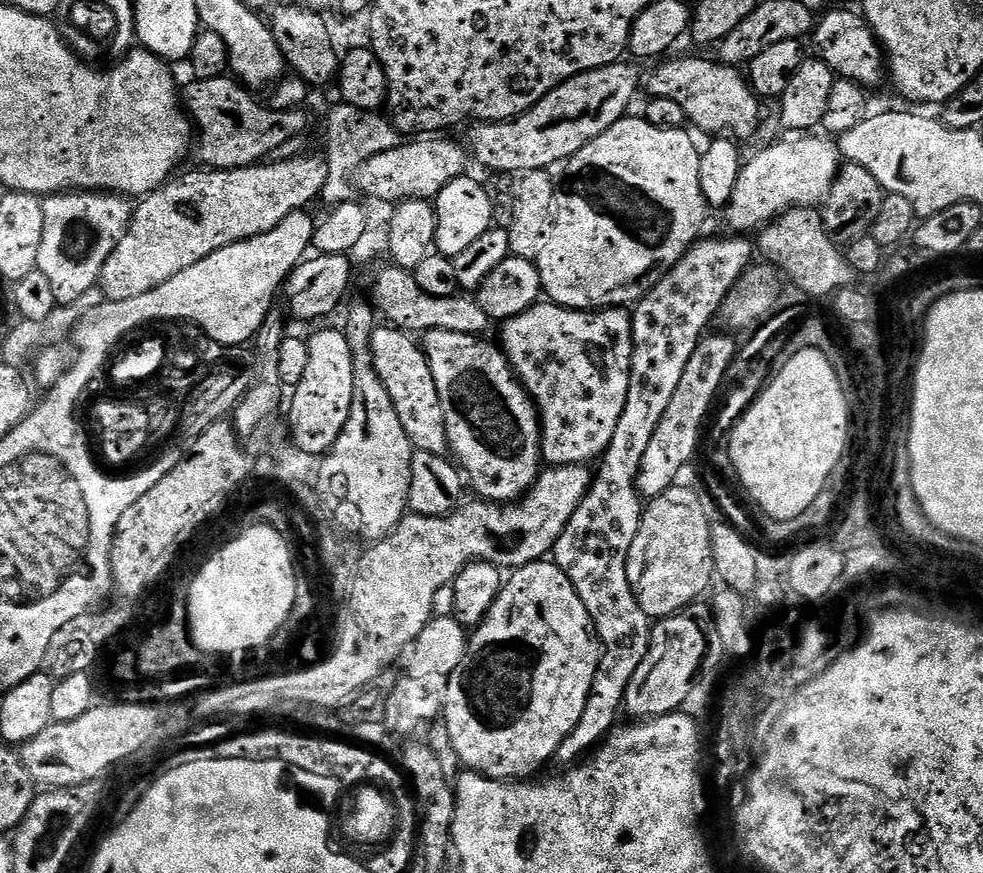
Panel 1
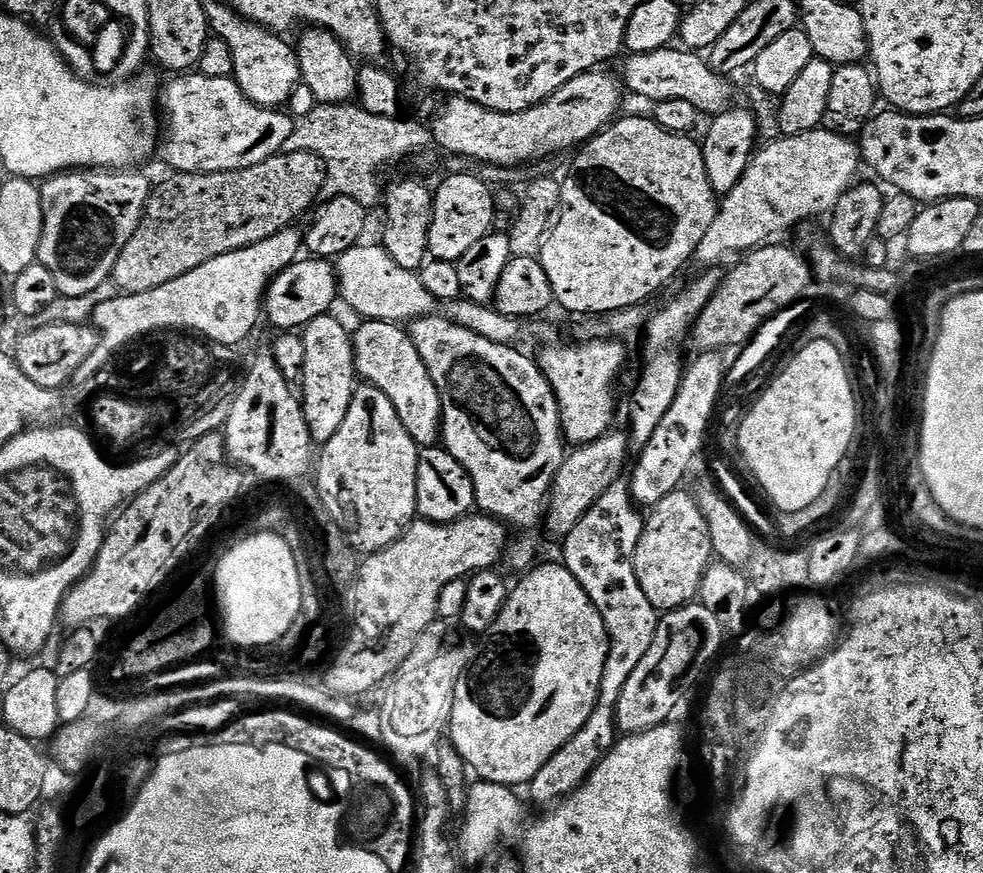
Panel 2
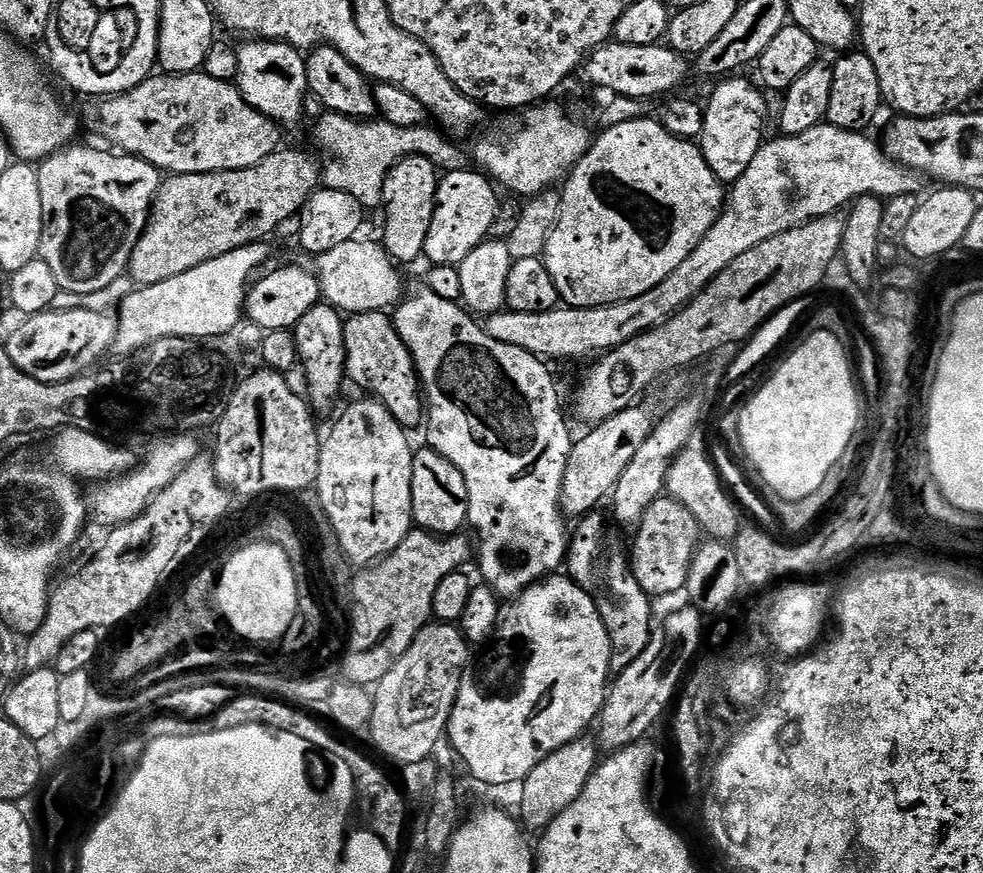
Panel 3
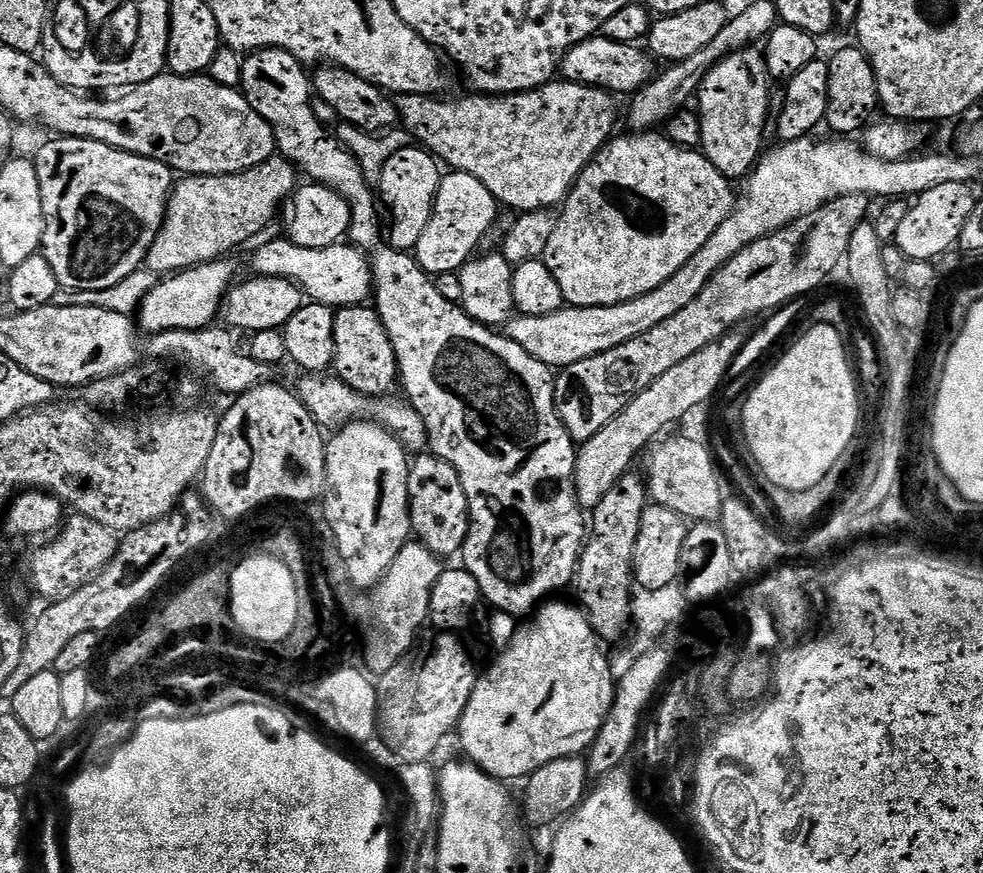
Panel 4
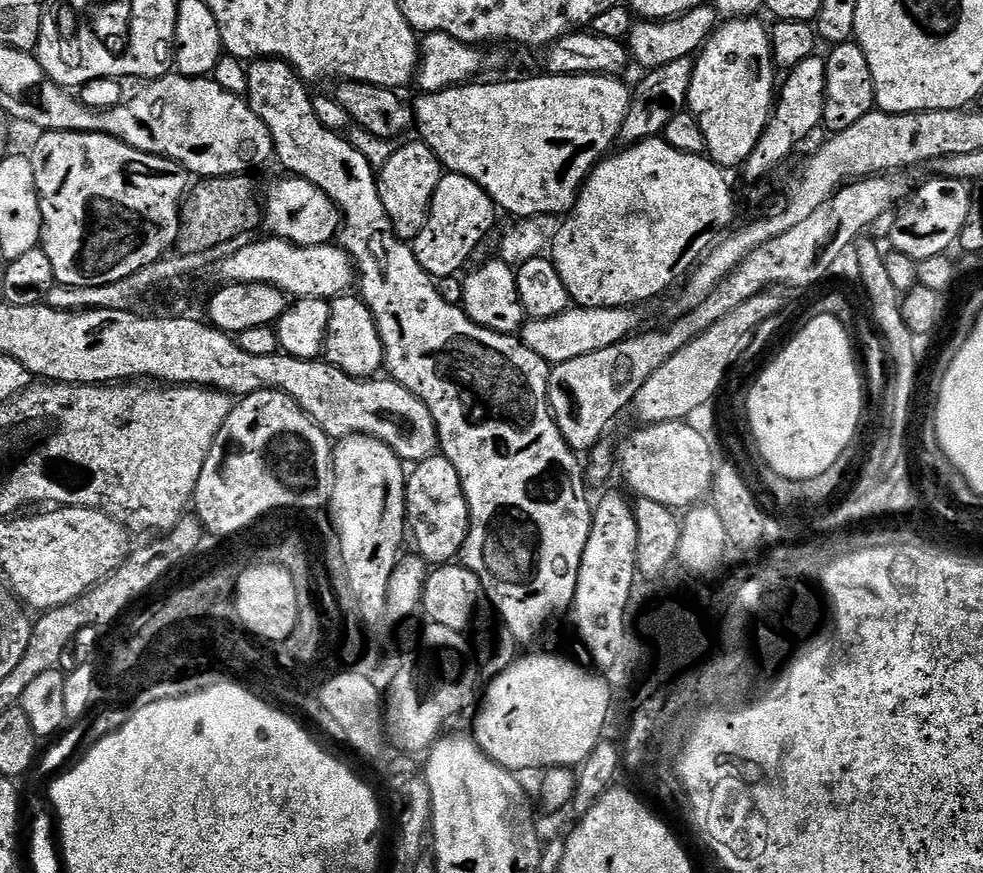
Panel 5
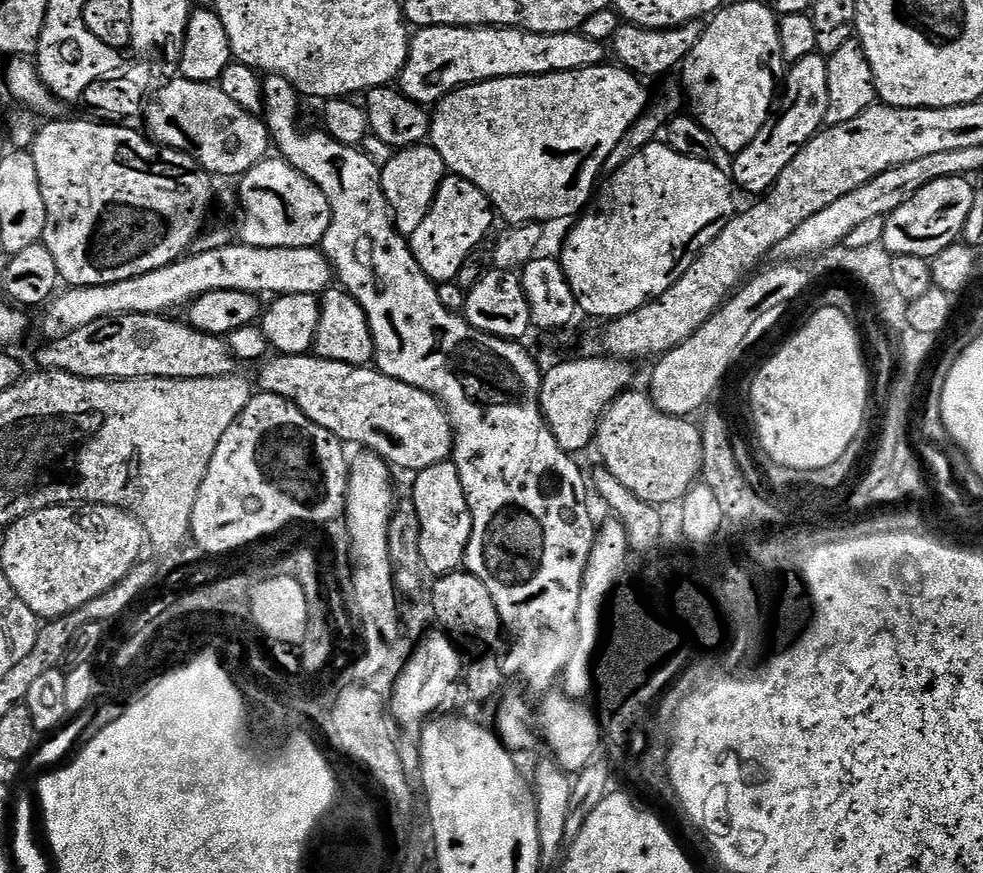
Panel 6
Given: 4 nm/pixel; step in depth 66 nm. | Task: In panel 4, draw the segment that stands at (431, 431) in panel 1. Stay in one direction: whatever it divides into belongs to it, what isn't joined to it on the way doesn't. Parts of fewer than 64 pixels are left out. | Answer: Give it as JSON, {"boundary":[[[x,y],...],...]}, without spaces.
{"boundary":[[[372,306],[342,308],[336,312],[334,322],[334,358],[332,368],[346,386],[364,396],[386,396],[398,384],[398,369],[394,346],[382,318]]]}

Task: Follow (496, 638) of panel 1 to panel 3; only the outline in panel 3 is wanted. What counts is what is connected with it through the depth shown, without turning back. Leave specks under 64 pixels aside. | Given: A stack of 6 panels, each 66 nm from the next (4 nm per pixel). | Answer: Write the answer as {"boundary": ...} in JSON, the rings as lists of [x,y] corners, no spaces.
{"boundary":[[[553,574],[537,584],[532,584],[521,592],[519,596],[511,601],[512,604],[503,609],[502,615],[496,625],[494,633],[494,643],[492,653],[480,664],[480,669],[476,673],[465,675],[458,698],[454,702],[454,710],[448,719],[448,731],[446,733],[447,743],[452,743],[454,751],[460,755],[460,760],[466,767],[472,771],[472,776],[476,780],[481,780],[484,784],[515,784],[519,785],[534,770],[536,764],[550,754],[554,754],[560,747],[566,746],[585,735],[589,731],[588,727],[597,723],[600,708],[604,705],[604,698],[608,695],[610,687],[610,658],[612,657],[612,647],[606,626],[600,617],[600,611],[596,608],[596,600],[593,593],[587,592],[585,588],[580,587],[575,580],[564,574]]]}

